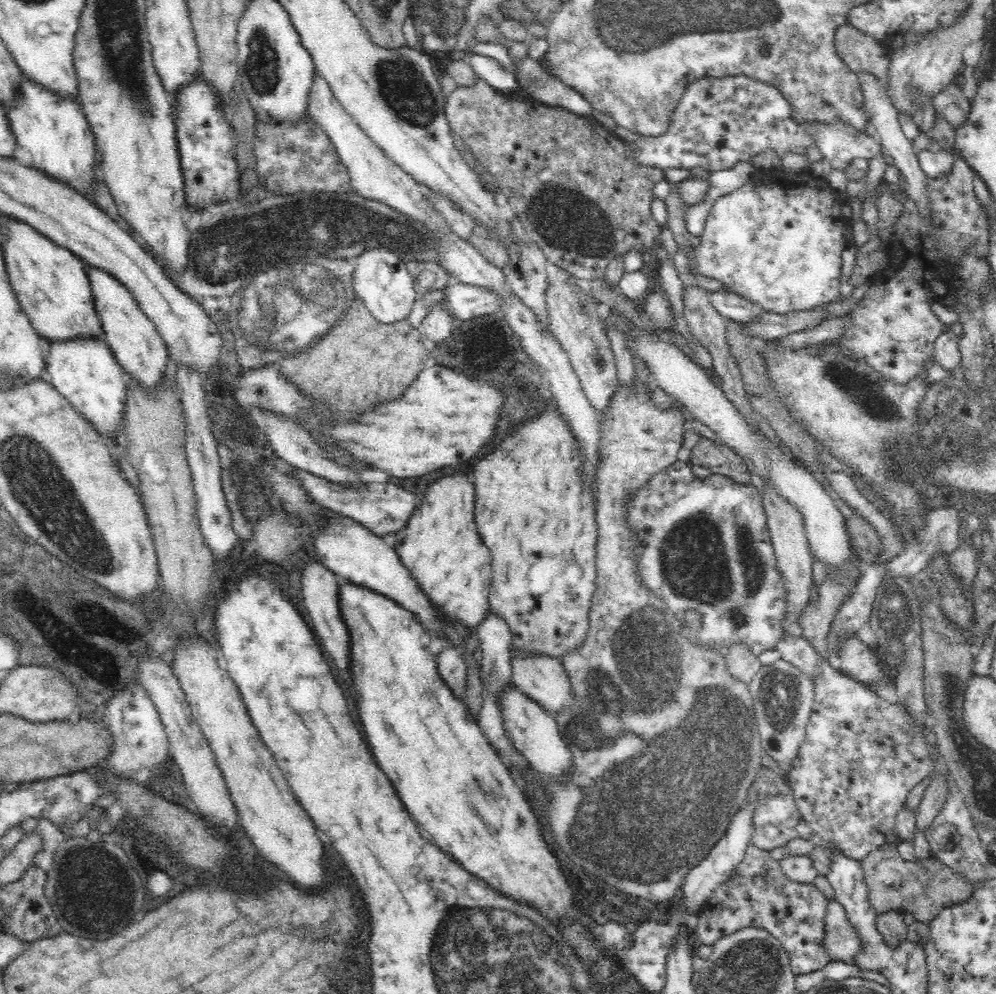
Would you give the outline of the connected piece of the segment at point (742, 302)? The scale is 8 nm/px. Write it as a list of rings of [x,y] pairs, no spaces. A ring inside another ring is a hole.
[[[730,290],[712,291],[712,294],[710,294],[710,305],[714,306],[716,312],[721,314],[726,320],[744,325],[754,322],[760,313],[766,312],[760,305]]]

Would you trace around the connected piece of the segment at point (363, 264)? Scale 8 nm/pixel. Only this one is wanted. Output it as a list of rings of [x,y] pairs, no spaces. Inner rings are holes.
[[[374,245],[364,249],[360,256],[353,259],[353,263],[354,284],[351,288],[370,312],[378,316],[378,320],[391,324],[408,317],[419,297],[414,289],[414,278],[410,276],[406,262],[402,261],[392,249],[386,249],[384,245]]]

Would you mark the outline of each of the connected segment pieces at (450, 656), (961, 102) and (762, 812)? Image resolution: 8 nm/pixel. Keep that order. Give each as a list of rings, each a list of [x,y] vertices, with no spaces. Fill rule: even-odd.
[[[454,646],[437,655],[437,667],[445,683],[453,689],[454,696],[466,698],[466,662],[456,653]]]
[[[955,83],[944,86],[933,96],[935,112],[945,118],[954,128],[962,126],[970,112],[970,102],[964,97],[964,92]]]
[[[762,765],[752,787],[757,793],[757,796],[752,796],[753,800],[754,797],[758,798],[756,810],[754,810],[754,816],[752,816],[752,844],[770,851],[776,847],[784,846],[790,839],[814,838],[810,825],[801,817],[792,789],[788,786],[785,776]]]

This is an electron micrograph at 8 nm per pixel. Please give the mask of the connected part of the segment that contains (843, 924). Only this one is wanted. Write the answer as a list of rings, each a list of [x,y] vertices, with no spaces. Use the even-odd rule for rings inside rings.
[[[836,898],[832,899],[825,916],[825,947],[828,953],[832,960],[849,962],[858,953],[858,946],[858,934],[855,934],[846,916],[846,909]]]

